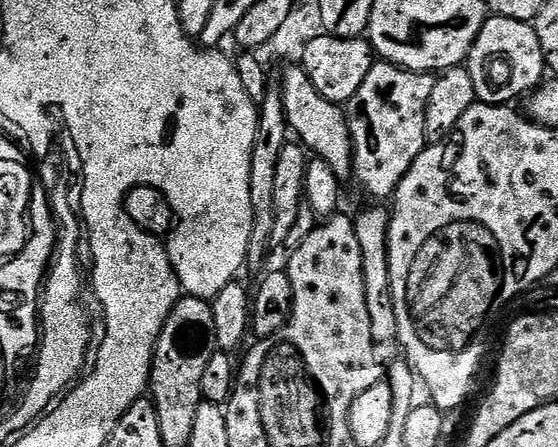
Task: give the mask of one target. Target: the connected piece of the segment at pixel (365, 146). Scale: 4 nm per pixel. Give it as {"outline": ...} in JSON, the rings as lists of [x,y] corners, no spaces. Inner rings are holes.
{"outline":[[[383,61],[373,62],[370,73],[366,73],[366,81],[362,81],[362,89],[358,89],[358,93],[354,93],[354,97],[346,104],[346,114],[348,116],[348,128],[352,134],[352,148],[354,149],[354,183],[357,183],[366,194],[369,195],[369,200],[385,201],[391,200],[396,193],[396,186],[402,181],[402,177],[406,177],[406,173],[410,169],[410,165],[418,158],[426,146],[426,136],[424,126],[426,125],[426,105],[430,101],[430,92],[436,84],[436,75],[425,73],[423,71],[407,71],[405,67],[395,67],[393,63],[385,63]]]}

